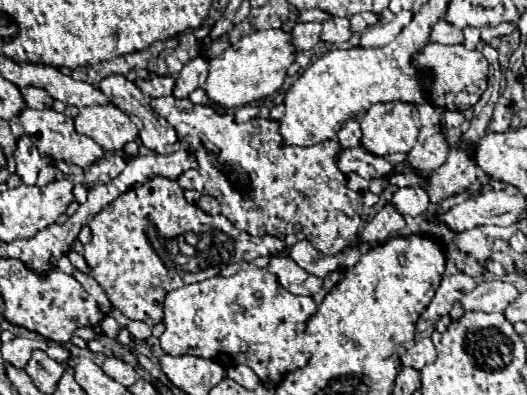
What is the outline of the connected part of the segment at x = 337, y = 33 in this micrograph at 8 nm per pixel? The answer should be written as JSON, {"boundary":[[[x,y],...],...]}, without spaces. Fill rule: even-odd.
{"boundary":[[[327,17],[321,23],[321,39],[331,41],[331,43],[341,43],[349,39],[349,21],[343,17]]]}

